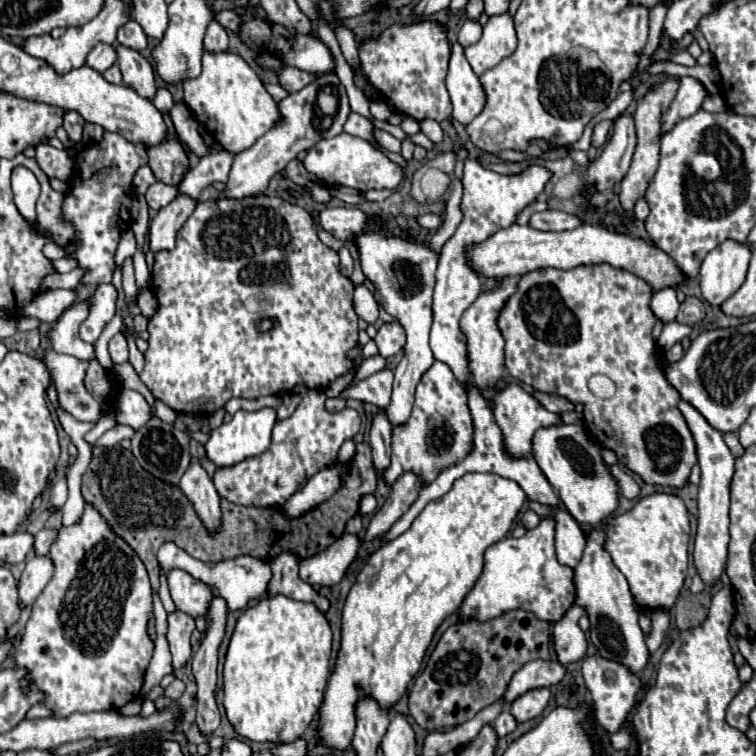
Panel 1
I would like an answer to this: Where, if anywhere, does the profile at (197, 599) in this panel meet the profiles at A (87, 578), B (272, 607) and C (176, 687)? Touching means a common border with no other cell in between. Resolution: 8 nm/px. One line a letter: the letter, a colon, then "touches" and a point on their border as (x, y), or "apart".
A: apart
B: apart
C: apart

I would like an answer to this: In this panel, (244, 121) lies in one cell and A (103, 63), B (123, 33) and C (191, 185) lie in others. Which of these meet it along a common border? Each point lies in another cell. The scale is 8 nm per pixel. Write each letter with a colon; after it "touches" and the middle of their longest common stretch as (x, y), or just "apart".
A: apart
B: apart
C: touches (228, 151)

